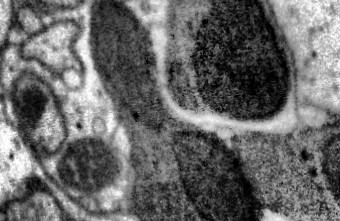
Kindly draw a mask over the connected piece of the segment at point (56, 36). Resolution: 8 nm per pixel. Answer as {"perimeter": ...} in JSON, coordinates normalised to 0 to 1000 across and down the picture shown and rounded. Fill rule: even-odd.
{"perimeter":[[[159,100],[124,145],[88,163],[65,199],[65,244],[76,262],[106,262],[124,290],[141,290],[159,326],[194,308],[235,317],[235,281],[212,226],[212,190],[229,163],[229,118],[218,100]]]}

